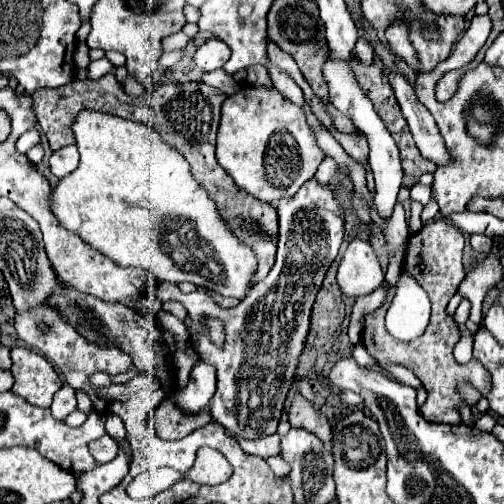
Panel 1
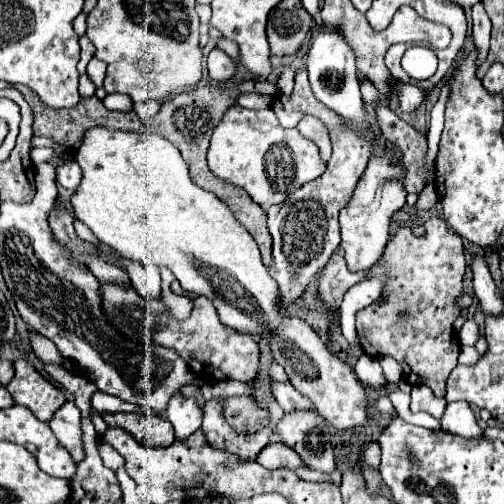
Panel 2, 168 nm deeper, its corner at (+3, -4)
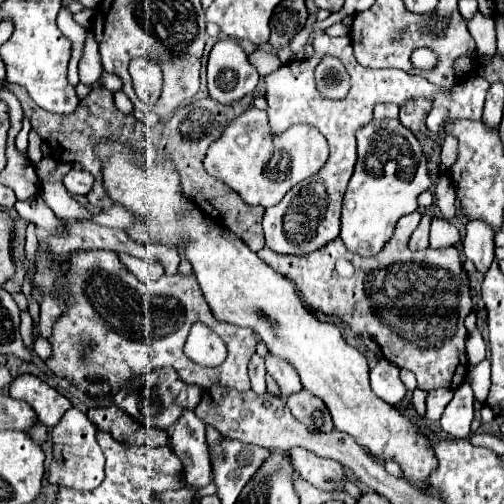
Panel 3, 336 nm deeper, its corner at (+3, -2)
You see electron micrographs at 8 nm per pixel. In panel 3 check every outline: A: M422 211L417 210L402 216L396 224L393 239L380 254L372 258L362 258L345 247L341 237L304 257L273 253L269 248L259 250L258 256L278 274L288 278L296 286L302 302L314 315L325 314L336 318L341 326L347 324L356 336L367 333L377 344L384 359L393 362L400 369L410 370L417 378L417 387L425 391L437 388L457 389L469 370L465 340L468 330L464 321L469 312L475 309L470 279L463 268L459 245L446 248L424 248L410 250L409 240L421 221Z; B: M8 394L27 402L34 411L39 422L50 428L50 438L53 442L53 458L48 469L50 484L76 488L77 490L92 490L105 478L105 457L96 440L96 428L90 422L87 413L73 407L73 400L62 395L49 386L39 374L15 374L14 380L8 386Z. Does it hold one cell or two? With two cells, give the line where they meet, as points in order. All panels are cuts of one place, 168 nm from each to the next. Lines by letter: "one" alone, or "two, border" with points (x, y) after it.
A: one
B: two, border (72, 405), (61, 417), (50, 429)

